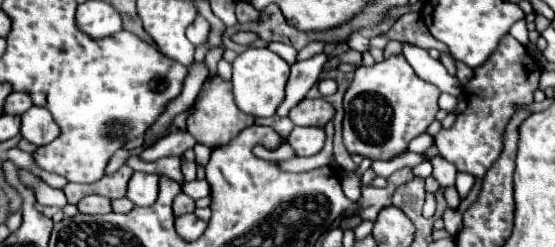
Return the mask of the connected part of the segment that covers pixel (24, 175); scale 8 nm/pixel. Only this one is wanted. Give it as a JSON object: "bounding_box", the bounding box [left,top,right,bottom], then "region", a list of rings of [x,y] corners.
{"bounding_box":[18,169,66,207],"region":[[[18,169],[18,177],[20,181],[34,191],[36,201],[40,205],[56,205],[56,207],[64,207],[66,205],[66,195],[62,189],[54,189],[48,183],[44,183],[38,175],[34,175],[32,171],[26,169]]]}

